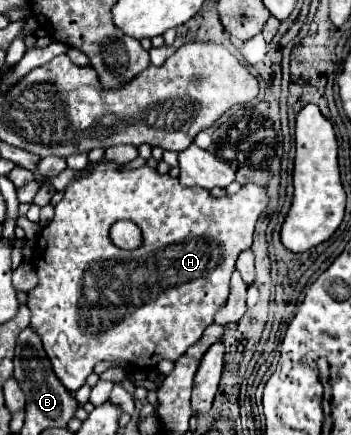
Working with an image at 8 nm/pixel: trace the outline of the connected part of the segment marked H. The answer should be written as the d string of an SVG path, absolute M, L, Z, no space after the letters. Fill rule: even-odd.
M102 158L98 162L88 162L84 172L86 174L78 174L68 184L68 188L64 190L64 198L56 204L54 220L40 232L38 246L44 246L44 256L34 258L34 266L38 270L40 282L38 282L38 286L34 290L28 292L28 308L32 312L30 326L40 334L40 338L44 342L44 350L46 350L50 362L52 362L54 374L64 384L64 388L68 392L72 392L72 394L78 392L86 384L86 378L92 374L92 368L94 368L96 362L102 362L102 360L106 360L106 362L126 362L134 370L146 370L146 368L152 370L152 368L158 366L160 360L176 362L192 344L196 344L202 338L202 332L206 330L206 326L210 326L214 322L214 314L226 304L228 294L230 294L230 276L236 270L238 254L252 246L254 226L256 226L260 214L268 206L268 192L262 186L256 186L256 184L244 184L236 194L226 194L226 196L214 198L210 192L182 186L178 182L178 178L172 178L170 174L158 174L158 170L150 168L150 166L130 170L130 168L124 168L122 164L114 164L114 162L106 160L106 158ZM118 220L130 220L142 230L144 244L140 248L136 248L136 250L120 250L120 248L116 248L112 244L110 226L114 222L118 222Z

